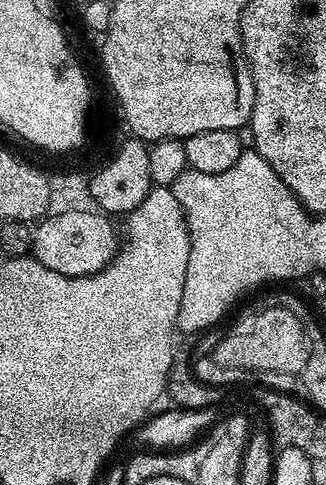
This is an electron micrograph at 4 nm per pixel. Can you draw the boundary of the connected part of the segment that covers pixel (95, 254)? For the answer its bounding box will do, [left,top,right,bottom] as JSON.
[33,210,121,278]

